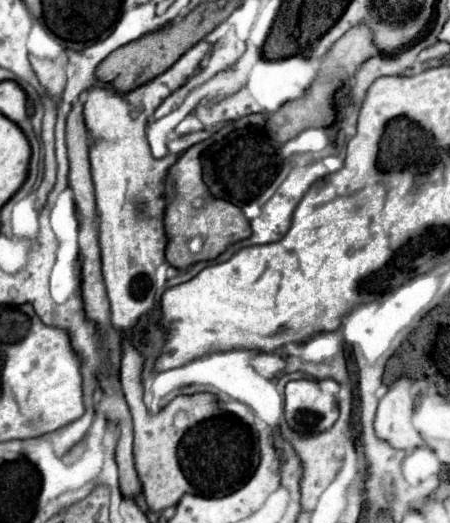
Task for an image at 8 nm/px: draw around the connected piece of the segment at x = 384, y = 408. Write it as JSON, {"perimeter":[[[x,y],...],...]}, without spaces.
{"perimeter":[[[401,377],[379,401],[375,415],[375,435],[387,441],[395,449],[413,449],[421,443],[417,431],[411,425],[413,397],[411,381]]]}

